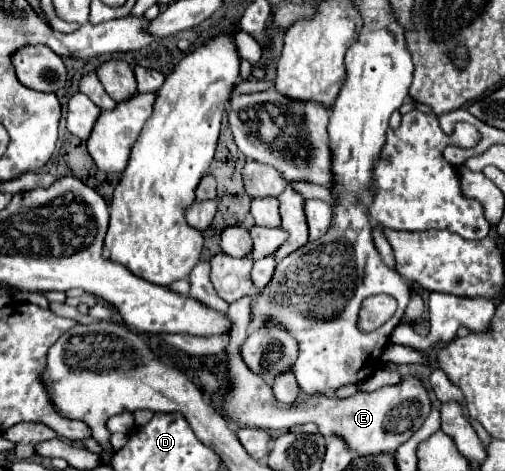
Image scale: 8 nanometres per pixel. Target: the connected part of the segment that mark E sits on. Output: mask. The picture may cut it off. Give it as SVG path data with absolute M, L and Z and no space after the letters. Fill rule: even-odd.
M246 295L246 299L234 301L228 309L228 317L232 319L230 343L226 347L226 379L230 383L230 391L222 399L222 409L226 411L230 421L242 427L258 427L266 431L288 431L294 425L304 425L312 421L318 427L318 433L322 433L324 437L338 435L356 455L394 453L422 427L426 415L430 413L430 399L422 383L414 377L404 377L398 385L382 387L374 393L356 393L348 399L312 395L298 405L278 403L272 395L272 387L244 365L238 351L246 339L250 325L250 301L252 299Z

